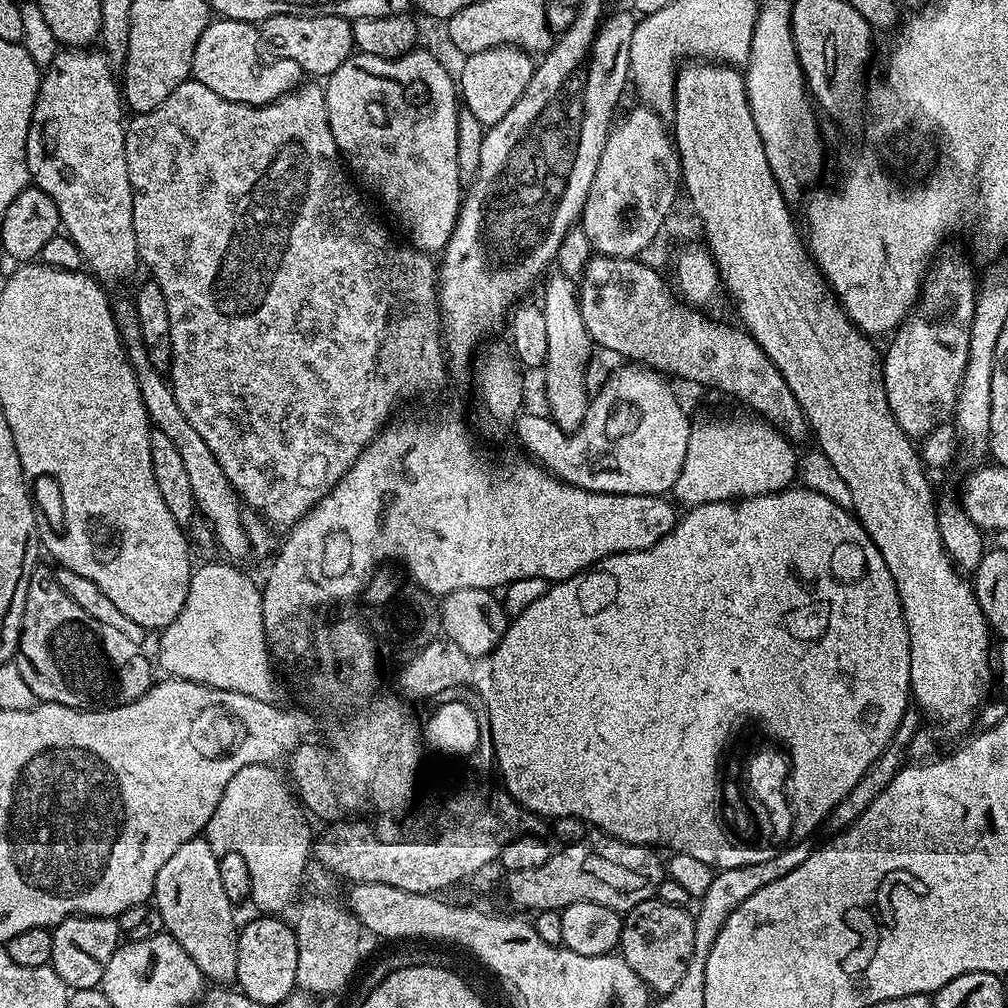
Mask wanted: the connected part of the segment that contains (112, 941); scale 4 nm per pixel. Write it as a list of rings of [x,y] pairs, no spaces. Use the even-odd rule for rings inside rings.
[[[71,916],[52,929],[52,937],[54,950],[50,967],[66,982],[69,990],[100,988],[106,962],[110,962],[122,943],[119,923],[111,916]]]

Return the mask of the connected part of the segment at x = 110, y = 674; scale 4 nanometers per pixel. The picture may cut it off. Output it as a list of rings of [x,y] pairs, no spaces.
[[[33,574],[27,582],[26,598],[24,599],[24,617],[20,631],[20,646],[14,662],[26,678],[30,690],[34,690],[37,701],[46,704],[61,704],[71,708],[82,708],[88,705],[117,708],[119,704],[129,704],[146,694],[154,683],[152,677],[153,661],[144,657],[144,648],[109,634],[108,628],[102,626],[51,575]]]

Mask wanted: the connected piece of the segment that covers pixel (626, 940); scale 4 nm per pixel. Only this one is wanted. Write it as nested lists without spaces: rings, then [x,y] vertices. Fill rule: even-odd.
[[[659,898],[638,902],[623,913],[620,925],[619,955],[624,957],[638,978],[647,982],[653,993],[663,994],[674,990],[690,966],[690,954],[694,954],[694,916],[687,907],[671,905]]]

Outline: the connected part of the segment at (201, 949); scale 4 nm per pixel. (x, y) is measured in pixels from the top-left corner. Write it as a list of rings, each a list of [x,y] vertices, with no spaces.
[[[204,837],[184,842],[158,870],[154,910],[163,919],[165,931],[190,954],[207,981],[230,984],[237,974],[240,926],[219,877],[218,860],[219,855]]]

